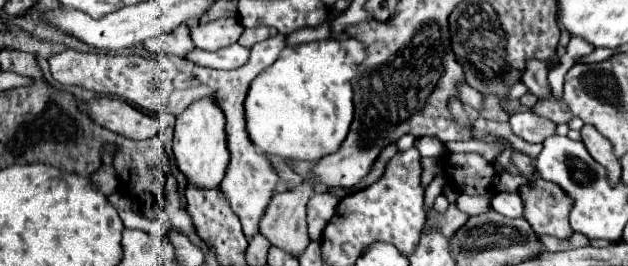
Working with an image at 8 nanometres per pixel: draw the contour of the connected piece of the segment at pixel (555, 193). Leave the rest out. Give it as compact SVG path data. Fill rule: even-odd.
M537 179L519 187L523 199L523 219L537 235L553 235L557 239L569 239L573 229L569 227L571 197L551 181Z

